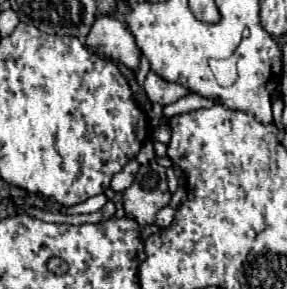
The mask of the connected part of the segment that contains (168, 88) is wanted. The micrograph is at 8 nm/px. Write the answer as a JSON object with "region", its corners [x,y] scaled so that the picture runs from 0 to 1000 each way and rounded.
{"region":[[[523,249],[523,256],[509,263],[502,304],[509,304],[516,339],[523,339],[537,360],[557,360],[557,367],[606,360],[613,346],[627,346],[627,339],[641,339],[641,332],[662,325],[634,291],[578,284],[578,277],[564,277],[551,256],[537,256],[537,249]]]}

